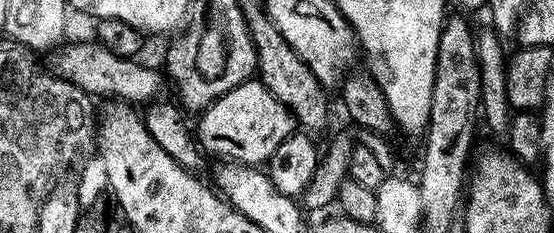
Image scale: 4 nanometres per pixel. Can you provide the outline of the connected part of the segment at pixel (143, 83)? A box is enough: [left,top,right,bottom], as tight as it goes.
[46,41,160,105]

